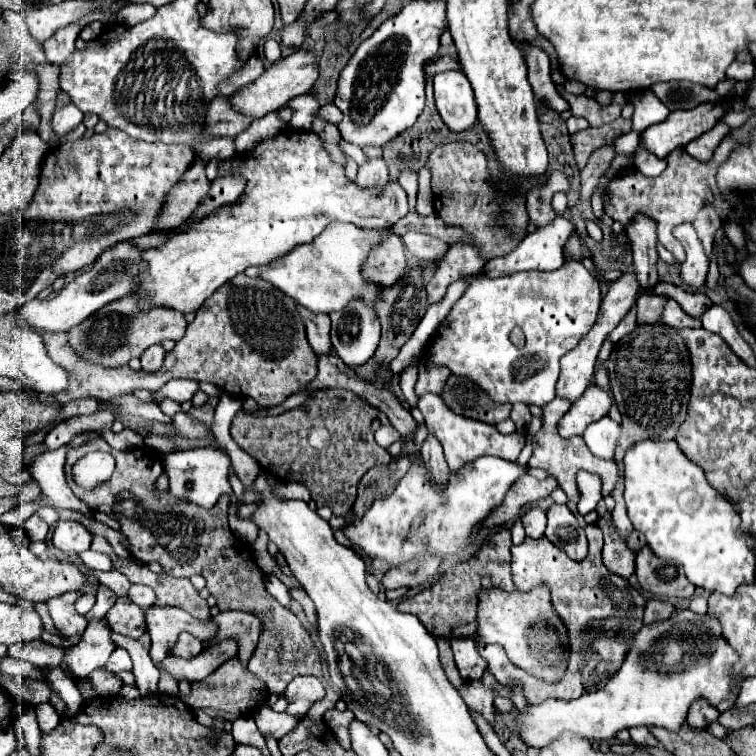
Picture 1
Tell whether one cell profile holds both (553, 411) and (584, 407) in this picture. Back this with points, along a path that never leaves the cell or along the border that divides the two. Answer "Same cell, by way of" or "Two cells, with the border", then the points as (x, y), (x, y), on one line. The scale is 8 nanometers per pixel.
Two cells, with the border (574, 401), (569, 411), (559, 420), (557, 430), (566, 439), (575, 436), (582, 437)

